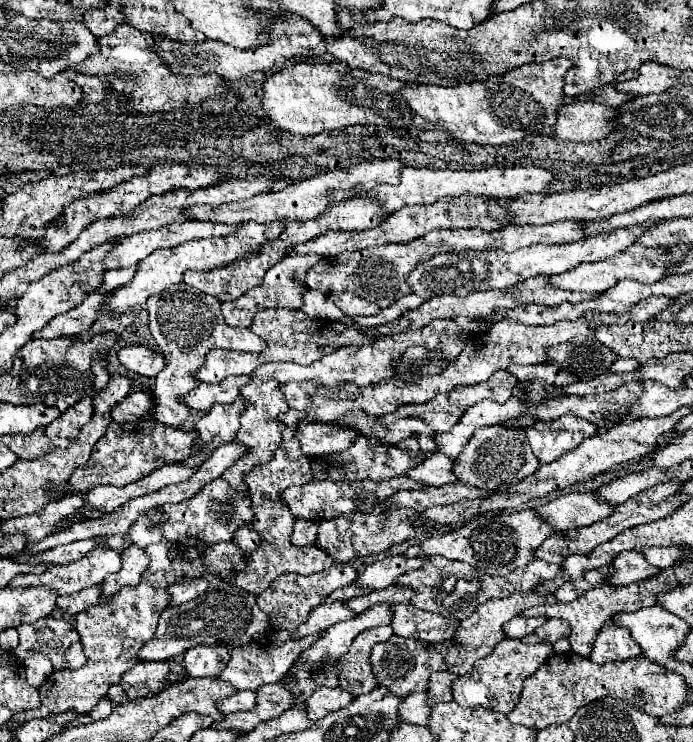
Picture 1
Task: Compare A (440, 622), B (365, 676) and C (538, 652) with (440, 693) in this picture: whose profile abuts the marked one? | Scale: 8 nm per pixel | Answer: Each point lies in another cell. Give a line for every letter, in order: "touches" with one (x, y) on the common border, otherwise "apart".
A: apart
B: apart
C: touches (451, 688)

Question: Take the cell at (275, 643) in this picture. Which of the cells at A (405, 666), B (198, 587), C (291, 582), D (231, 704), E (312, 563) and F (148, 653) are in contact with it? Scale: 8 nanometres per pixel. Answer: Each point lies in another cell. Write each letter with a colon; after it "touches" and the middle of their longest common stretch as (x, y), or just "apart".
A: apart
B: apart
C: touches (283, 629)
D: touches (246, 689)
E: apart
F: touches (252, 641)

